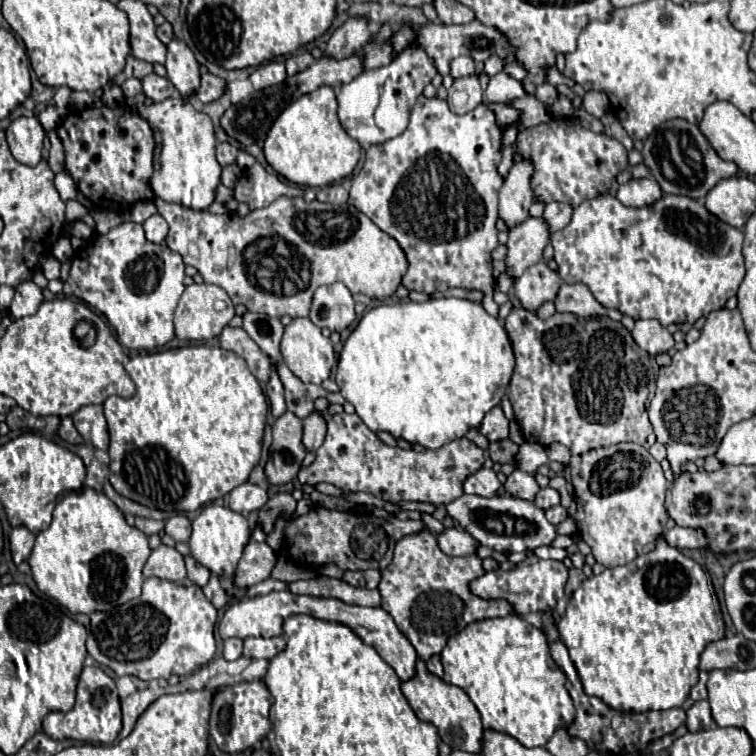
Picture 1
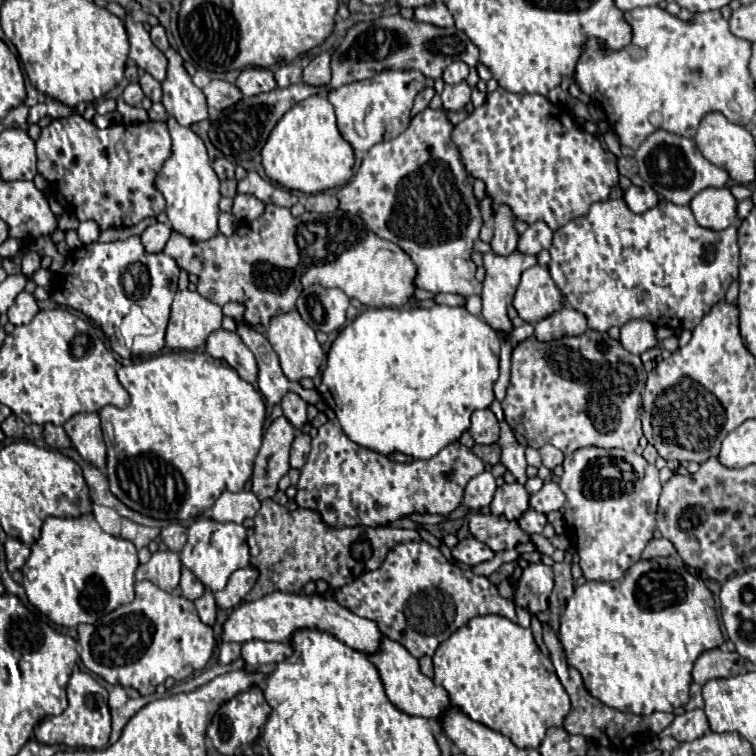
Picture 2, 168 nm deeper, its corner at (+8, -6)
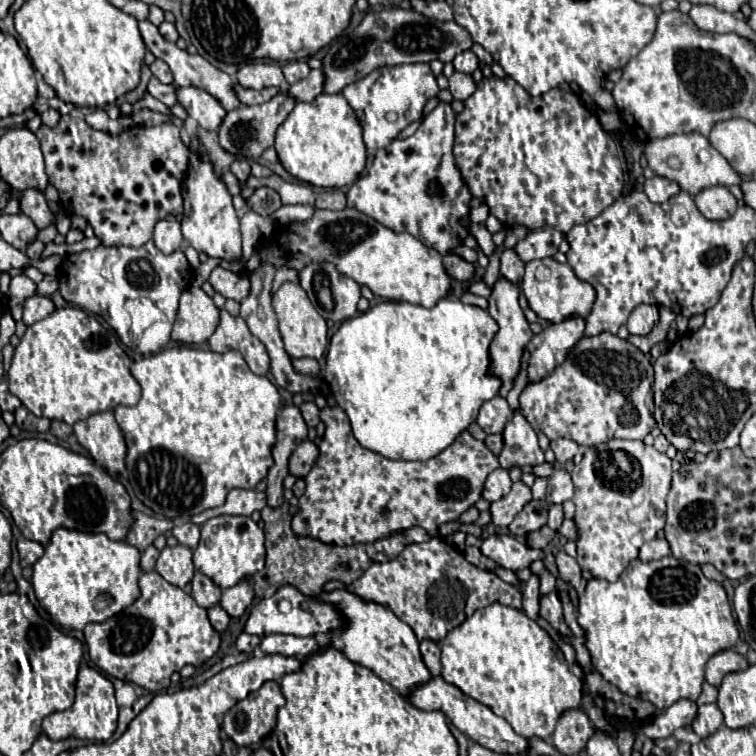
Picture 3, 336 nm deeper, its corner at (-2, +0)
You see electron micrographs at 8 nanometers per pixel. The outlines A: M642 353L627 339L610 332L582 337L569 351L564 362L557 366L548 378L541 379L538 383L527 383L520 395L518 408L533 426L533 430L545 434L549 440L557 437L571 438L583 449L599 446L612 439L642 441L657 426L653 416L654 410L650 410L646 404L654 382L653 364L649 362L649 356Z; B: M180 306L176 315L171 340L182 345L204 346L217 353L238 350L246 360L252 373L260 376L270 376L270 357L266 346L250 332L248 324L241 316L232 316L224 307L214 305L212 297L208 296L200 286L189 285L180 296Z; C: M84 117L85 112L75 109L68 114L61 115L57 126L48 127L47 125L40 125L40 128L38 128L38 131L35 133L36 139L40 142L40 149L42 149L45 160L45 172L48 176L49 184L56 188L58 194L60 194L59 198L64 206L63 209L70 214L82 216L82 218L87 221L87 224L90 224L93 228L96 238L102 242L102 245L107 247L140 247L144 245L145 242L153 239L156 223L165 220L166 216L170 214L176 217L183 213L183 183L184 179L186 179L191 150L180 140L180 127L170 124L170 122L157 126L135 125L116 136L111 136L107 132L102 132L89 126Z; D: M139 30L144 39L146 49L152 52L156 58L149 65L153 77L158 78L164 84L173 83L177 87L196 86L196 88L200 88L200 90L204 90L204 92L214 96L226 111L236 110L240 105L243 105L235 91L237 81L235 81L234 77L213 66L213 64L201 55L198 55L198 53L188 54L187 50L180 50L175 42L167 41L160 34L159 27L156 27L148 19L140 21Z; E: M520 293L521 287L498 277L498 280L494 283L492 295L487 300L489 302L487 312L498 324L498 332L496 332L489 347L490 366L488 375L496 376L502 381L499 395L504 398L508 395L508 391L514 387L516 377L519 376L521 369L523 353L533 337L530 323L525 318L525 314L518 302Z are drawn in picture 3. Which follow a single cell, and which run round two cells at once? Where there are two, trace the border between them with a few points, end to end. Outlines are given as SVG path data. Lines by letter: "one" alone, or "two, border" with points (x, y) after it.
A: one
B: two, border (219, 308), (217, 325), (207, 339), (206, 344)
C: one
D: two, border (156, 58), (159, 57), (168, 66), (173, 82)
E: one

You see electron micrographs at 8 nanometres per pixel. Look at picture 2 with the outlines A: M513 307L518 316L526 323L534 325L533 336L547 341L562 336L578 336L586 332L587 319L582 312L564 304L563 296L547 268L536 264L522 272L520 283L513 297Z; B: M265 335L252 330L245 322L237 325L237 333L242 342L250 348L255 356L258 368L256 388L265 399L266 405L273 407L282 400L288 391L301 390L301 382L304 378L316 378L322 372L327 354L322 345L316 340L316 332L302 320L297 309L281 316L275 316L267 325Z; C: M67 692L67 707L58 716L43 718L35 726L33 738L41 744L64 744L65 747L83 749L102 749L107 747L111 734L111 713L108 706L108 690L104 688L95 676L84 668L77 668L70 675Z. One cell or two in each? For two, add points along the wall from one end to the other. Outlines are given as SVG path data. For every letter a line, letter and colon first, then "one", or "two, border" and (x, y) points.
A: two, border (564, 304), (549, 314), (534, 325)
B: two, border (266, 334), (267, 341), (278, 358), (281, 371), (289, 379), (298, 383)
C: one

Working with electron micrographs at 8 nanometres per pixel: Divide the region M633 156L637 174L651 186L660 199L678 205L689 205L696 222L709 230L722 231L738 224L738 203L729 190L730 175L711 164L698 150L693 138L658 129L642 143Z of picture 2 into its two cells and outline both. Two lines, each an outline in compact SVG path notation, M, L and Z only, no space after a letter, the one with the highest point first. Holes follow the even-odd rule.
M658 129L642 143L633 156L637 174L645 184L651 186L660 199L678 205L689 205L692 198L706 188L722 188L730 184L730 175L715 164L711 164L698 150L693 138Z
M729 186L706 188L689 202L696 222L709 230L722 231L738 224L738 204Z

